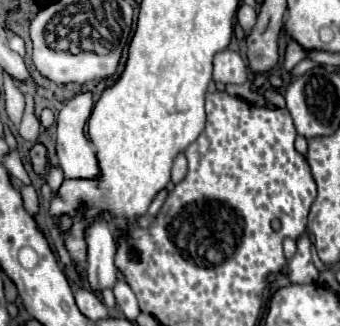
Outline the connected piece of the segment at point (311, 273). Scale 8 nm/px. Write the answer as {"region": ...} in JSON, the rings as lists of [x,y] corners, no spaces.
{"region":[[[309,233],[297,241],[297,253],[288,262],[287,277],[291,283],[315,283],[319,271],[313,265],[311,259],[311,243],[309,243]]]}

